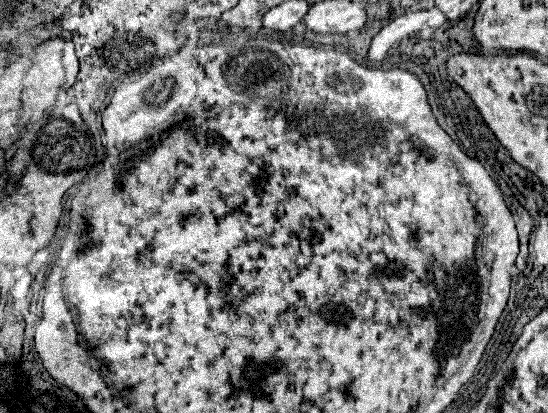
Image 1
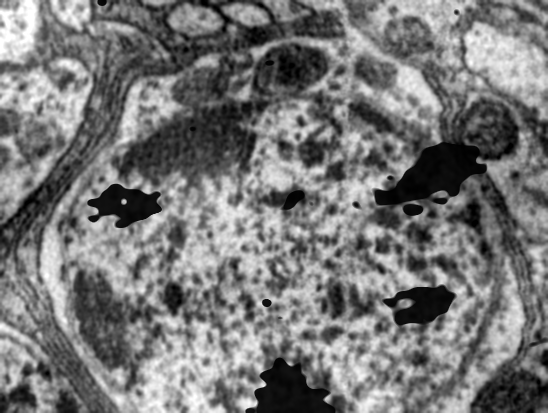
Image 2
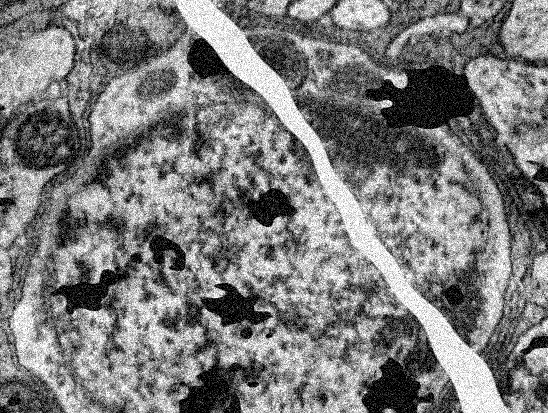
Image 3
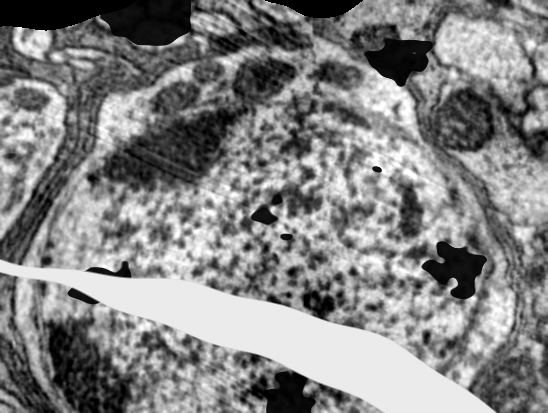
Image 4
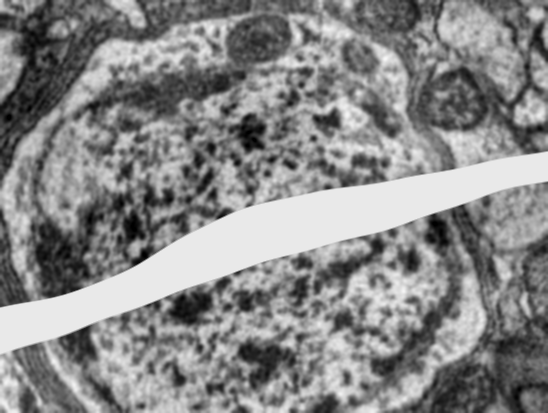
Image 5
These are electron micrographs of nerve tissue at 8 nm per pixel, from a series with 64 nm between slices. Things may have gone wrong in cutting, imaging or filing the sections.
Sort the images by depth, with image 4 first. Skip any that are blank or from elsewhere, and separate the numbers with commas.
4, 2, 3, 1, 5

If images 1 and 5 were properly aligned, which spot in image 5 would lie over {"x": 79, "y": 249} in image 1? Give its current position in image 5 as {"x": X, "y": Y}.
{"x": 445, "y": 238}

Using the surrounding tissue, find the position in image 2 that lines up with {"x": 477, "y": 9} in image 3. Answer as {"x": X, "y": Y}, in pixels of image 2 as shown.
{"x": 80, "y": 15}

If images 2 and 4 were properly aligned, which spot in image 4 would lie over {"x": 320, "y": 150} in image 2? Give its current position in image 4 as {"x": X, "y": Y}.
{"x": 298, "y": 149}

